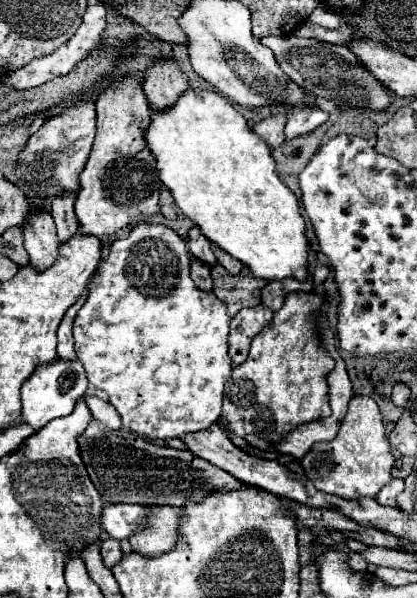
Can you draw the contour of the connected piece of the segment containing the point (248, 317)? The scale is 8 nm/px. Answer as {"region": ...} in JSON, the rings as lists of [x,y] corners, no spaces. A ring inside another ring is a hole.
{"region":[[[264,305],[258,307],[246,307],[240,309],[238,315],[232,319],[230,323],[230,357],[232,357],[232,365],[240,365],[246,361],[248,357],[248,349],[250,349],[250,341],[256,333],[262,331],[262,327],[266,327],[272,321],[272,311]]]}

